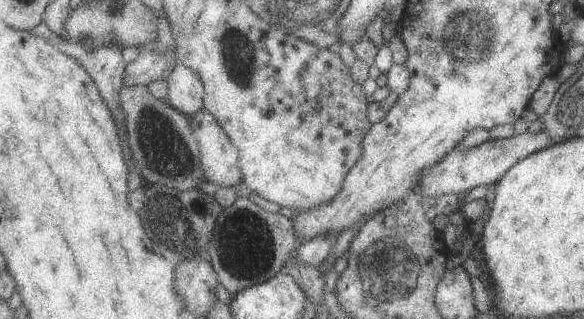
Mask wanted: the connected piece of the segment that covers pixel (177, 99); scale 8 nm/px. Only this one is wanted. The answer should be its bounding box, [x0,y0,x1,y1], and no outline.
[167,64,205,118]

